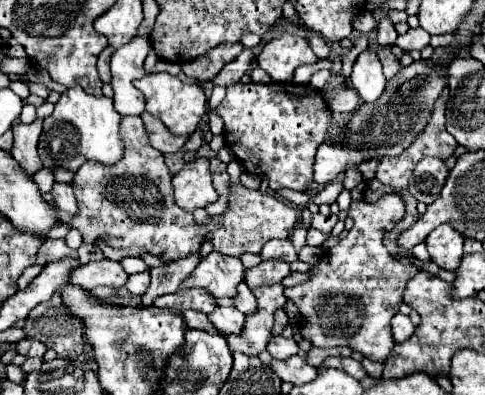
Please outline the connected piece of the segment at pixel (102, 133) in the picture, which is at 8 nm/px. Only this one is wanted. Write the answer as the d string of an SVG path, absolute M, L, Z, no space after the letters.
M79 85L71 87L55 103L51 117L43 121L43 133L39 137L39 155L47 169L79 169L85 161L99 161L103 165L115 165L123 153L123 141L119 137L121 115L113 109L113 99L87 95Z

